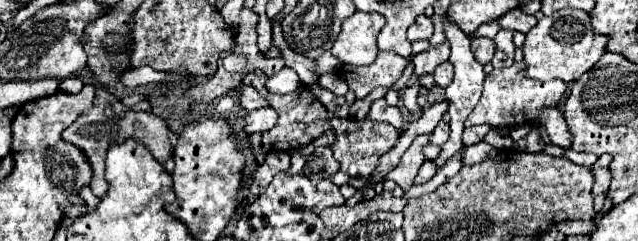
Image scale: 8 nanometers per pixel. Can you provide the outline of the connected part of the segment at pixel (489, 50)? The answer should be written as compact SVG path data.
M479 37L479 39L471 39L471 49L473 49L473 55L477 57L477 61L481 65L489 63L493 59L493 41L491 39L485 39L485 37Z

